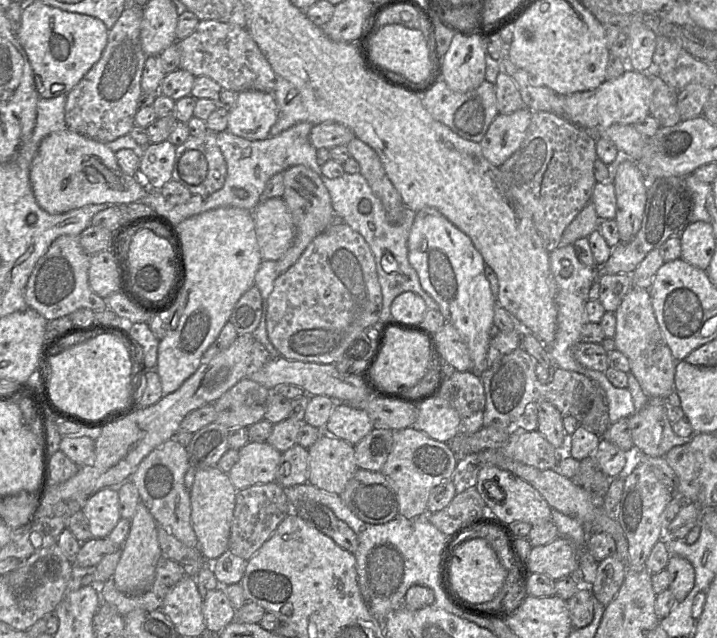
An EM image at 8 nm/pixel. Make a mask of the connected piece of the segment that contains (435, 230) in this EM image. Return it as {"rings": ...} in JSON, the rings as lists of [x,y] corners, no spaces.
{"rings":[[[431,207],[416,213],[407,246],[408,261],[417,272],[422,289],[435,300],[446,323],[452,324],[466,343],[472,361],[471,372],[481,375],[488,368],[487,353],[491,340],[490,329],[494,324],[494,306],[497,302],[484,273],[486,264],[482,255],[464,232]]]}

